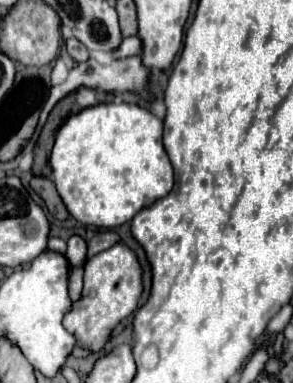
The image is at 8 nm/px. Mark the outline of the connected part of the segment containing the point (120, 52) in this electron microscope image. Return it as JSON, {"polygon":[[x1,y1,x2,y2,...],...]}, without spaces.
{"polygon":[[127,37,121,41,121,47,113,53,115,59,119,57,131,57,131,55,143,55,143,43,139,37]]}

